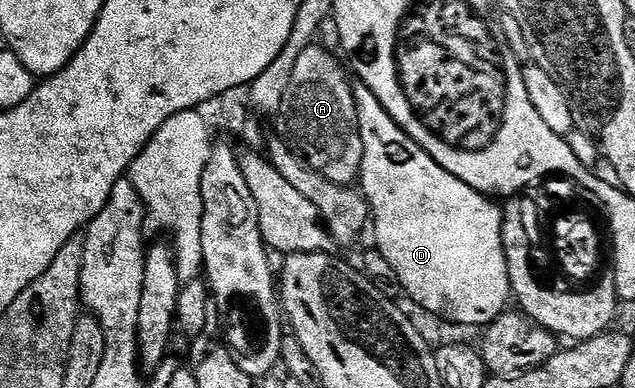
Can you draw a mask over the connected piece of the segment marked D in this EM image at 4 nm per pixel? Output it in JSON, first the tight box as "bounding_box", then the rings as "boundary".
{"bounding_box":[352,81,512,329],"boundary":[[[359,81],[352,83],[352,97],[356,106],[356,117],[358,119],[358,129],[362,137],[362,145],[364,152],[362,153],[362,165],[360,166],[359,186],[362,188],[362,194],[368,200],[370,208],[370,223],[374,228],[376,226],[376,243],[375,246],[386,257],[386,261],[390,261],[390,265],[394,265],[394,273],[398,273],[398,281],[400,282],[403,294],[409,295],[418,306],[424,311],[429,311],[432,315],[437,315],[440,319],[445,319],[448,323],[461,323],[464,327],[477,327],[483,329],[492,323],[500,315],[505,314],[508,301],[512,295],[511,285],[507,279],[507,261],[503,253],[502,237],[502,220],[501,208],[495,207],[493,200],[489,196],[484,195],[480,191],[470,189],[470,185],[466,185],[466,181],[458,181],[458,177],[454,177],[454,173],[446,173],[446,169],[442,169],[442,165],[438,165],[438,161],[434,161],[434,157],[430,157],[430,153],[423,151],[399,125],[392,120],[390,113],[386,113],[386,109],[382,109],[382,105],[378,101],[378,97],[374,97],[374,93],[370,91],[367,85]]]}

